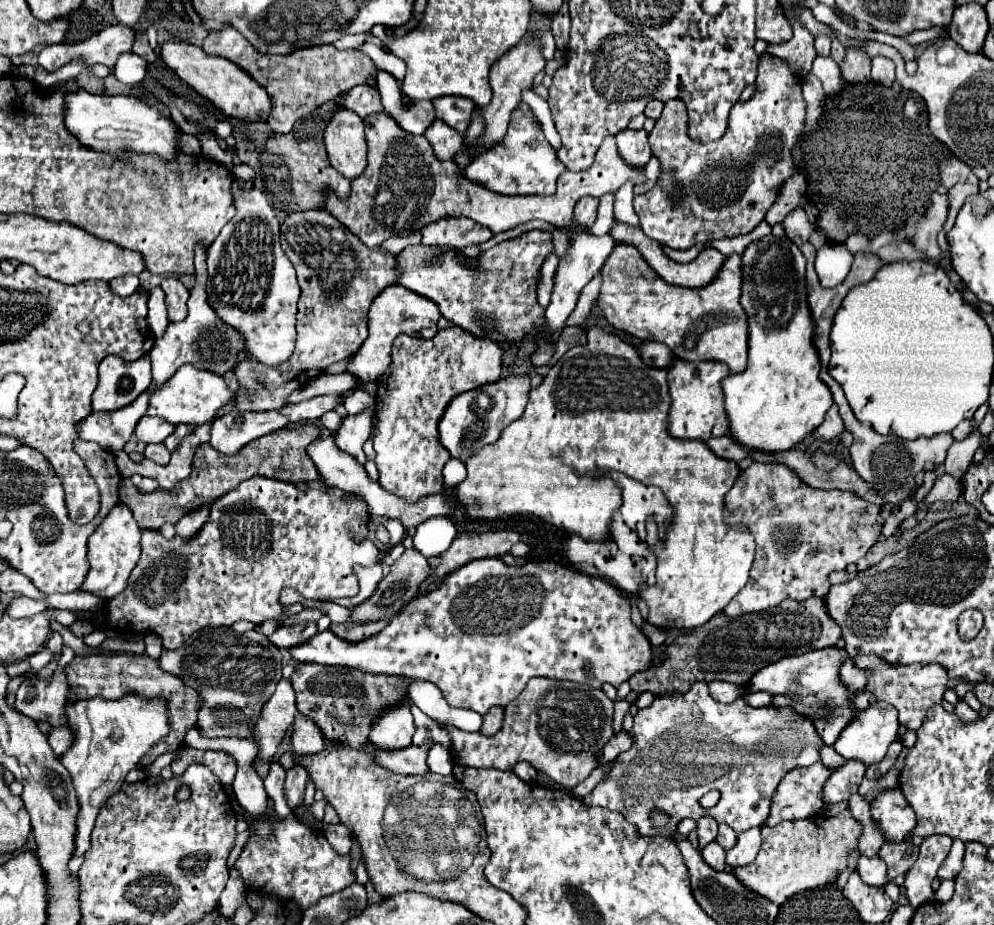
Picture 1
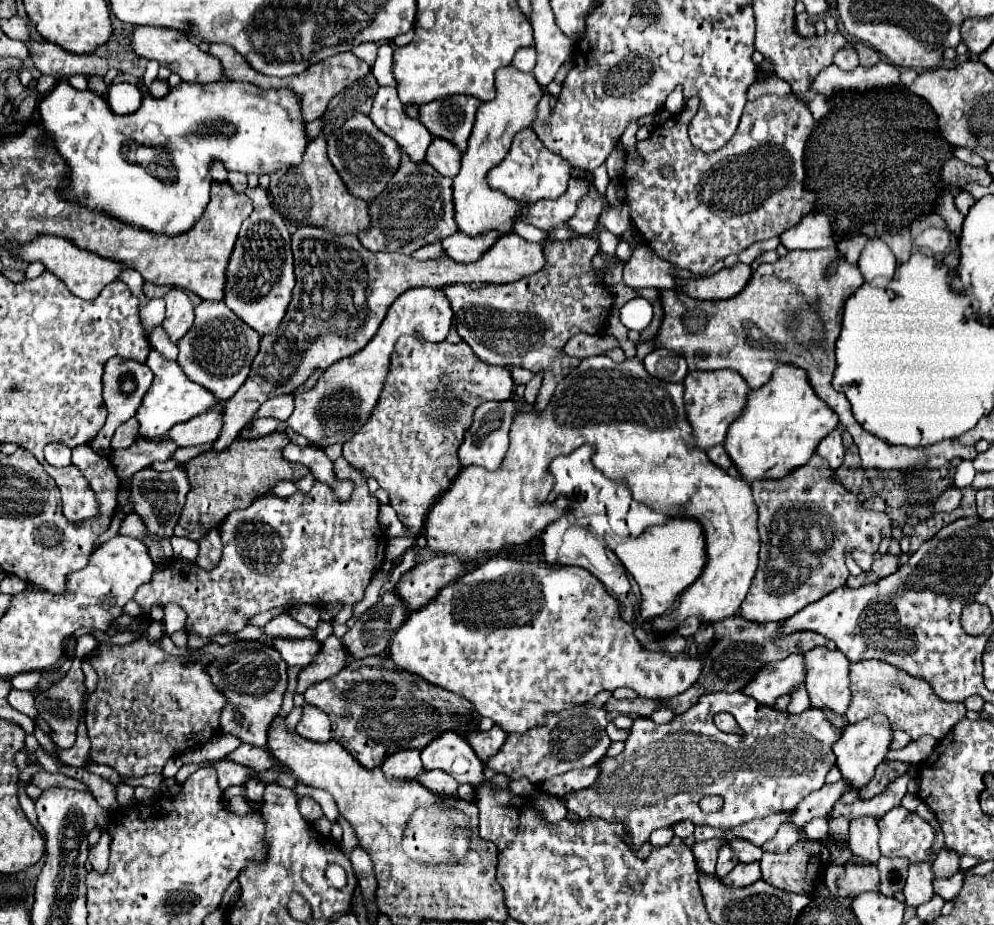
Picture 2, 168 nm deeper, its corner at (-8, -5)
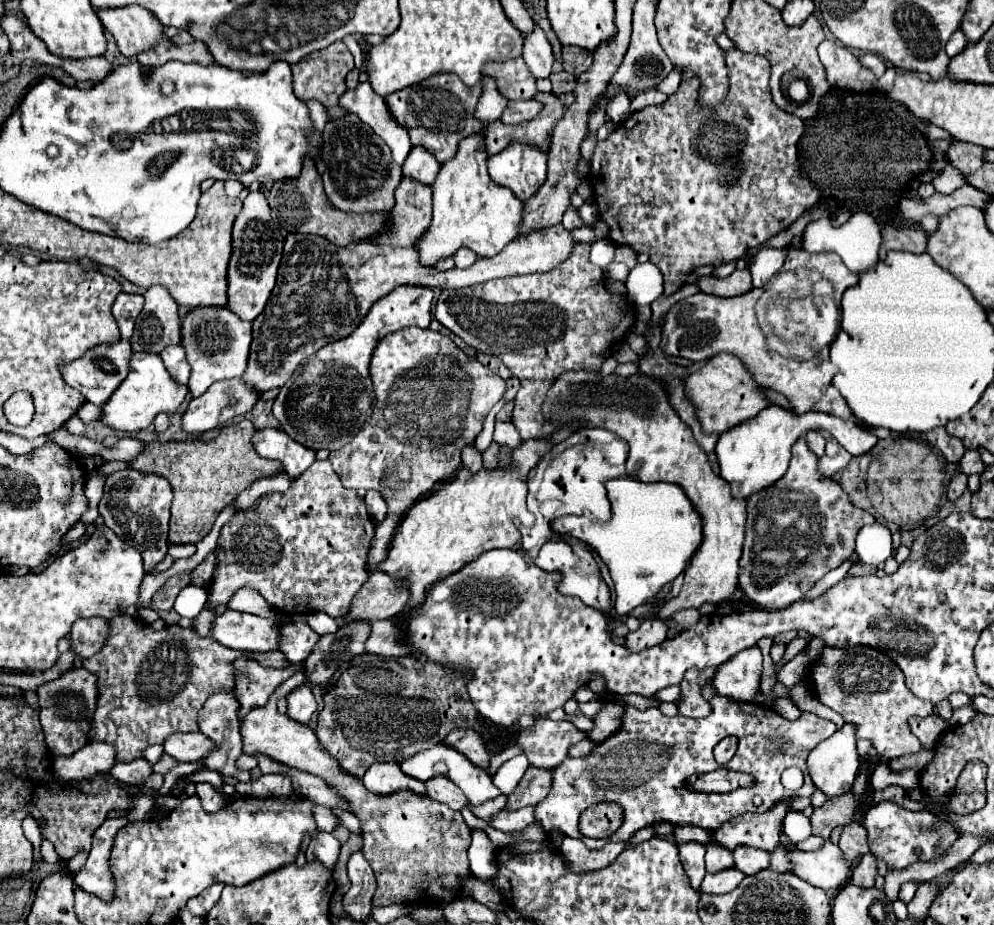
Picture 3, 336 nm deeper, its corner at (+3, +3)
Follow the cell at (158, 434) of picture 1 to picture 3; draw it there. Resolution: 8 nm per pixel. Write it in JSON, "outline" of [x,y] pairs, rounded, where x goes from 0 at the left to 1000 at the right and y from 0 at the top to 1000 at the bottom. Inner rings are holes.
{"outline":[[[237,408],[237,410],[225,410],[225,412],[217,412],[215,416],[209,418],[209,423],[201,429],[195,429],[193,436],[189,438],[185,451],[183,451],[183,462],[187,468],[205,468],[209,464],[215,464],[235,451],[241,451],[241,449],[247,449],[256,442],[258,434],[260,434],[262,425],[245,414],[243,408]]]}

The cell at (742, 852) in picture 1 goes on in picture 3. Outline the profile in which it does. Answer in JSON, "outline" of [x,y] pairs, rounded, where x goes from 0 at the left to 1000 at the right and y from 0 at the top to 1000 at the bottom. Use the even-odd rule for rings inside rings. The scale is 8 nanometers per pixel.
{"outline":[[[736,937],[734,942],[724,942],[724,944],[710,944],[704,965],[714,965],[714,968],[728,968],[734,965],[736,961],[742,959],[742,955],[748,950],[748,946]]]}

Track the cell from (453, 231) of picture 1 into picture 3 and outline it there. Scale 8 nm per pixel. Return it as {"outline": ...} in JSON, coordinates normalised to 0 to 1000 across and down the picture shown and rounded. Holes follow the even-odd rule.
{"outline":[[[463,269],[459,276],[457,276],[457,284],[459,284],[459,289],[463,289],[463,291],[469,291],[469,289],[473,289],[475,284],[479,284],[479,280],[481,280],[481,276],[477,274],[477,271],[473,271],[473,269]]]}

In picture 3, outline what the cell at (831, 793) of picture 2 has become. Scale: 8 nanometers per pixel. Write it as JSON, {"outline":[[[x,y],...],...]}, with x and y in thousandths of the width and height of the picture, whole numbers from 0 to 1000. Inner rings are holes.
{"outline":[[[793,866],[781,868],[771,879],[753,879],[744,885],[736,885],[726,890],[720,898],[720,907],[716,911],[738,920],[740,916],[761,916],[777,920],[785,909],[787,888],[793,877]]]}

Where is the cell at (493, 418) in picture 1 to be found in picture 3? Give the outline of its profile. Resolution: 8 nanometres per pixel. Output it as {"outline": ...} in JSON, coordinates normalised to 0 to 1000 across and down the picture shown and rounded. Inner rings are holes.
{"outline":[[[475,481],[473,483],[467,483],[467,488],[465,488],[465,503],[471,505],[471,509],[479,511],[479,509],[485,507],[485,492],[479,490]]]}

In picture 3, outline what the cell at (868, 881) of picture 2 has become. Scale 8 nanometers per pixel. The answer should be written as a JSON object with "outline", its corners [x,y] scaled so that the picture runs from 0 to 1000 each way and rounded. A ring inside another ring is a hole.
{"outline":[[[831,909],[821,920],[803,920],[795,916],[791,916],[791,920],[795,929],[795,942],[819,959],[839,963],[853,952],[855,939],[847,920],[837,909]]]}

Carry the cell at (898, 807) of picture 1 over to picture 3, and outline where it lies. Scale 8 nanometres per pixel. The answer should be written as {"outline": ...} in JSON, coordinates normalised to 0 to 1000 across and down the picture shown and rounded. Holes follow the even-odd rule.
{"outline":[[[887,866],[877,870],[869,881],[869,894],[873,903],[875,920],[893,933],[893,939],[909,939],[922,931],[938,931],[948,926],[960,909],[966,905],[962,894],[946,888],[936,877],[913,877],[899,866]]]}

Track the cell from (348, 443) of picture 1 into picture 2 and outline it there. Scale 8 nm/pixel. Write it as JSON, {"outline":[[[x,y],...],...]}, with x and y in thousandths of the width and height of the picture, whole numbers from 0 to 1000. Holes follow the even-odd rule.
{"outline":[[[345,492],[337,501],[339,518],[353,518],[357,522],[357,531],[351,542],[339,542],[333,526],[317,520],[311,533],[299,531],[289,539],[269,533],[259,537],[253,548],[232,552],[232,557],[228,557],[228,561],[224,561],[224,565],[220,568],[224,585],[224,602],[220,611],[212,617],[206,617],[198,609],[174,604],[168,611],[170,615],[158,615],[154,619],[154,626],[142,632],[134,645],[134,650],[138,650],[142,656],[142,665],[152,669],[152,658],[156,654],[166,656],[168,652],[178,652],[188,663],[186,684],[200,686],[204,691],[212,691],[224,684],[238,684],[251,676],[253,667],[287,652],[307,652],[315,656],[343,652],[345,658],[335,671],[338,675],[347,675],[355,666],[356,653],[365,648],[375,619],[385,611],[387,576],[379,563],[381,542],[375,533],[371,533],[367,514],[353,505],[353,501],[345,496]]]}

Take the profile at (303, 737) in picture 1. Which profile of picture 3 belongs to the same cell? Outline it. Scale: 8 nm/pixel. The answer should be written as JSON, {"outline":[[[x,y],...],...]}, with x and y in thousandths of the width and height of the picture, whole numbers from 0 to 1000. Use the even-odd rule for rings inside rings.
{"outline":[[[304,738],[304,743],[298,743],[288,756],[290,756],[290,771],[288,773],[300,782],[310,782],[314,771],[320,764],[314,743],[310,738]]]}

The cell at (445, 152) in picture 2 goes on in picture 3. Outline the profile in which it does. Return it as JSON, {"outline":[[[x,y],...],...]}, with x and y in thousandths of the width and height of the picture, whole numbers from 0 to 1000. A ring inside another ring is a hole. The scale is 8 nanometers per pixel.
{"outline":[[[416,159],[410,165],[410,172],[404,176],[404,189],[427,200],[435,200],[441,185],[443,176],[439,176],[439,172],[435,172],[435,168],[427,163],[427,159]]]}

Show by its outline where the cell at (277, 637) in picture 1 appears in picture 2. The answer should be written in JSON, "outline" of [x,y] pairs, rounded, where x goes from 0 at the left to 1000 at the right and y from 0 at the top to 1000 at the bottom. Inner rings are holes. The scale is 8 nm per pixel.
{"outline":[[[285,663],[281,667],[277,667],[275,671],[271,671],[267,678],[267,686],[277,691],[277,689],[285,689],[285,691],[305,691],[305,689],[315,689],[319,680],[307,678],[303,674],[299,674],[291,663]]]}

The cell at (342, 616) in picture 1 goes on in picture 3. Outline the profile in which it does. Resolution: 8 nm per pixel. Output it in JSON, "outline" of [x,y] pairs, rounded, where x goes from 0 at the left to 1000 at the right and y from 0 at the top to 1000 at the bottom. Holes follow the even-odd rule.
{"outline":[[[322,661],[312,663],[312,665],[308,667],[308,671],[310,671],[310,676],[312,676],[316,682],[320,682],[320,686],[328,686],[328,684],[338,684],[338,682],[340,682],[338,669],[334,669],[332,665],[322,663]]]}

